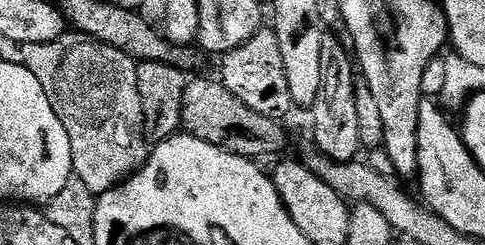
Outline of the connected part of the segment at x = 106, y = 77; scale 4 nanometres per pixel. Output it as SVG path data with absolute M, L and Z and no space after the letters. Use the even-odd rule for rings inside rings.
M67 33L45 44L25 44L18 48L22 64L41 81L53 113L69 133L71 169L74 178L80 179L96 197L112 191L147 163L149 140L145 129L145 113L141 109L141 93L137 89L137 64L121 49L113 49L78 33Z

